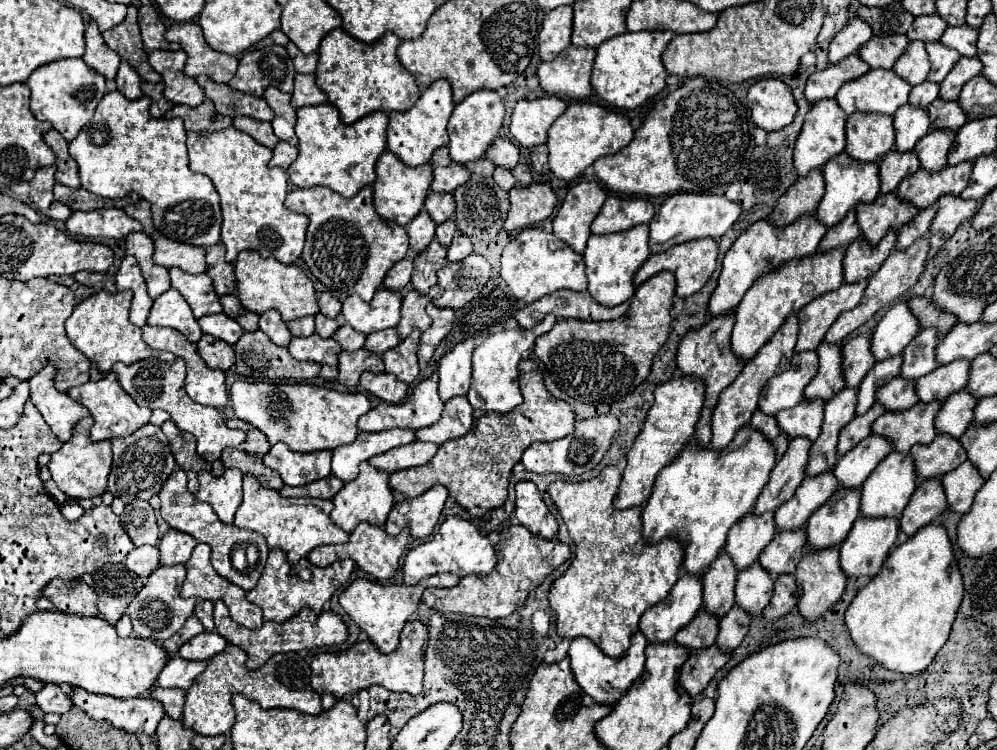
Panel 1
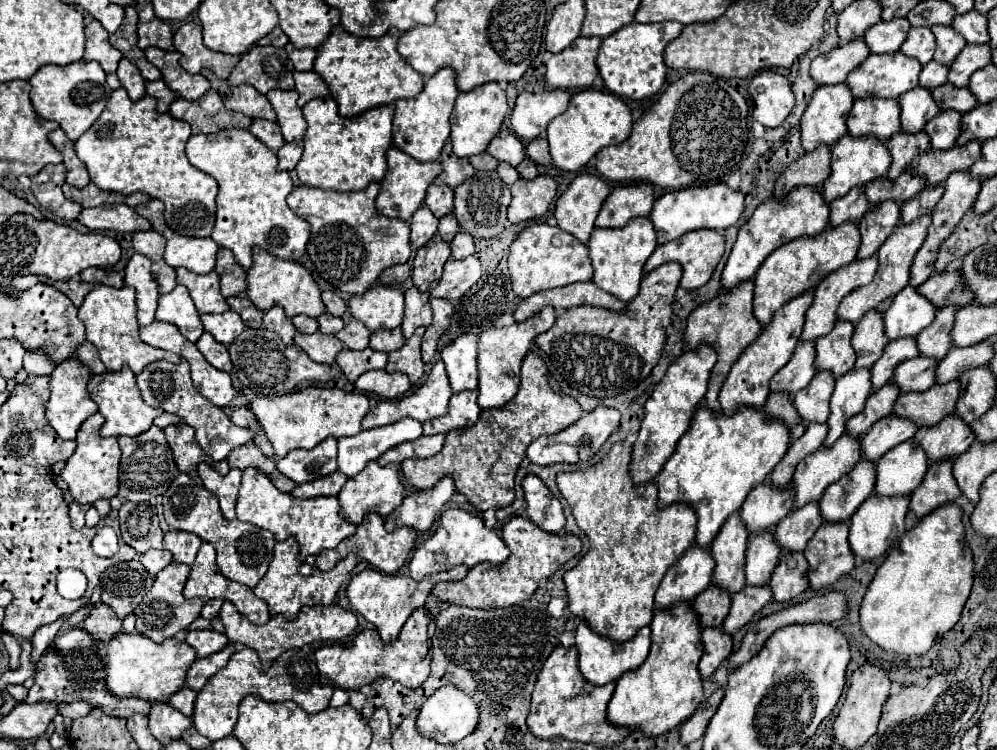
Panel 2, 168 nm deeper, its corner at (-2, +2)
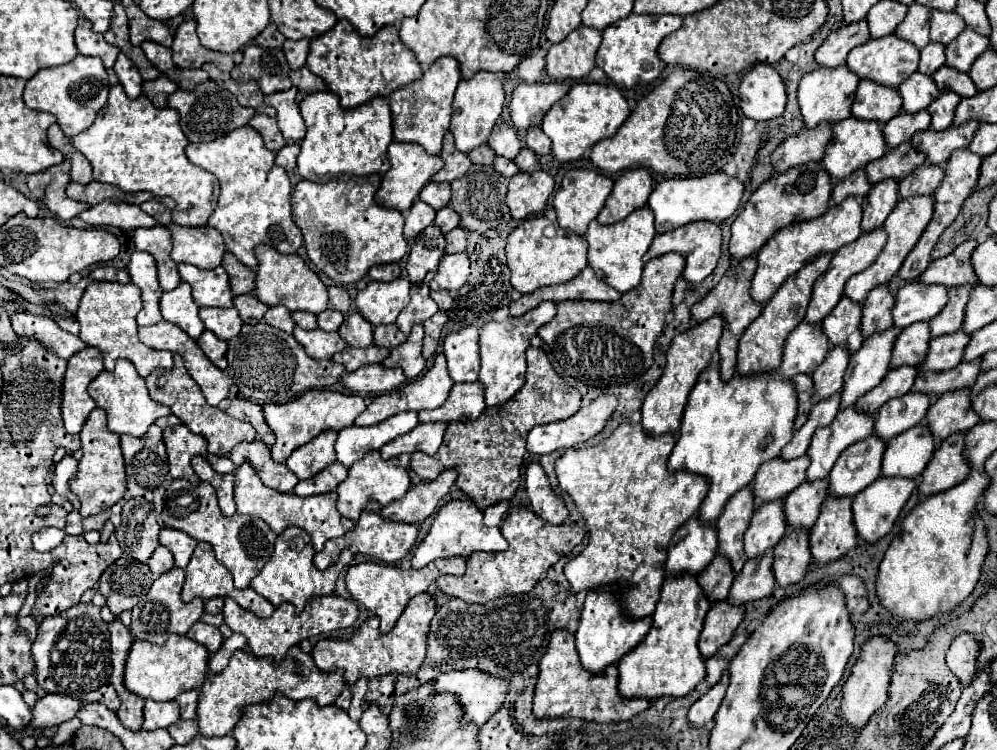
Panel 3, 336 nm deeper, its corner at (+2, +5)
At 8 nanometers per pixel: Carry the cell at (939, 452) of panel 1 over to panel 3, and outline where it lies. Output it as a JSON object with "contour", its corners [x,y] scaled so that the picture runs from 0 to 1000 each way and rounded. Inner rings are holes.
{"contour":[[[973,519],[959,521],[959,527],[947,527],[947,532],[939,532],[929,551],[929,569],[933,572],[939,591],[947,588],[955,577],[973,575],[981,559],[973,543]]]}

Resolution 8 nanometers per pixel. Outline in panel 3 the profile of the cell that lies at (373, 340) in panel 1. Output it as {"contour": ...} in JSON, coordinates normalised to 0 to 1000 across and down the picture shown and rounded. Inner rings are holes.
{"contour":[[[379,433],[375,436],[375,460],[377,463],[399,463],[401,457],[407,455],[407,447],[397,436],[397,433]]]}

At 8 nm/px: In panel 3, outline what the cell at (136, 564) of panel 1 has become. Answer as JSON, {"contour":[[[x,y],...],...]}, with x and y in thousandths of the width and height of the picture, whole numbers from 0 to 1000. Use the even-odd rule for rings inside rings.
{"contour":[[[156,729],[156,735],[152,737],[152,743],[148,745],[148,756],[154,767],[160,767],[169,759],[175,756],[175,745],[173,745],[173,737],[166,732],[166,729]]]}

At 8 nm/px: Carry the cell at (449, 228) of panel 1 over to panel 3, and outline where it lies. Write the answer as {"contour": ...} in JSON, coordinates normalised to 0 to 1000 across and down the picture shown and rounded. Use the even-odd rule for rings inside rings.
{"contour":[[[445,276],[445,279],[441,279],[441,281],[437,284],[435,297],[437,297],[437,300],[441,303],[441,308],[447,313],[447,311],[451,311],[455,303],[459,303],[461,289],[459,289],[459,284],[457,284],[453,276]]]}

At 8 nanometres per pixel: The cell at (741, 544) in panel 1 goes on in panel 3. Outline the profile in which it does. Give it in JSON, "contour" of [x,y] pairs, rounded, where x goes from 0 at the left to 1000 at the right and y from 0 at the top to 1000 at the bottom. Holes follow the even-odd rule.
{"contour":[[[780,609],[774,617],[766,617],[766,623],[762,623],[754,644],[758,671],[784,668],[790,657],[794,657],[808,641],[806,639],[808,625],[810,625],[810,609],[794,612],[792,617],[786,617]]]}

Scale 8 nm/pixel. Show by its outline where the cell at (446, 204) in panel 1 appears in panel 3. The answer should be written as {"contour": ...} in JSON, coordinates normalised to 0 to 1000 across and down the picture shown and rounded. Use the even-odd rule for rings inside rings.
{"contour":[[[429,244],[423,255],[421,255],[421,265],[425,271],[429,271],[431,276],[435,276],[437,281],[447,276],[451,268],[451,244]]]}

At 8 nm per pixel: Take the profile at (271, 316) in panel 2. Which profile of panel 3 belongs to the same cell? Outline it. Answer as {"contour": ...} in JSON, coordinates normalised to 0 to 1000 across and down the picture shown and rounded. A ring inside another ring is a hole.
{"contour":[[[283,407],[271,409],[271,412],[267,415],[267,420],[265,420],[265,428],[267,428],[269,433],[277,436],[277,439],[287,441],[287,444],[293,444],[293,439],[295,439],[295,428],[293,428],[293,423],[291,423],[291,415],[285,412]]]}

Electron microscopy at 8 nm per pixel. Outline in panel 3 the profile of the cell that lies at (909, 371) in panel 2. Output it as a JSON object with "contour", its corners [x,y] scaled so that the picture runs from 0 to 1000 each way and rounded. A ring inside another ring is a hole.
{"contour":[[[959,441],[955,447],[947,447],[943,452],[935,452],[929,479],[925,487],[921,487],[921,497],[929,495],[953,495],[957,492],[965,479],[965,468],[971,460],[973,447],[967,447],[967,441]]]}

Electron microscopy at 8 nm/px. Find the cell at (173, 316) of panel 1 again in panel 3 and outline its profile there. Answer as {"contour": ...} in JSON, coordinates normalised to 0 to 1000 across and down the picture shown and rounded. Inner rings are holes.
{"contour":[[[181,377],[175,388],[162,391],[160,399],[162,425],[179,433],[193,452],[199,452],[205,441],[205,431],[199,420],[199,407],[193,399],[189,377]]]}

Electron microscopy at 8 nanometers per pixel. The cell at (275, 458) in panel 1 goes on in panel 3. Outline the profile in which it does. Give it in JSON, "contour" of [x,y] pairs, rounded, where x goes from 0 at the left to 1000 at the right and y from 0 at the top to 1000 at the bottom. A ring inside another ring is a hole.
{"contour":[[[325,575],[317,585],[313,585],[313,591],[299,596],[285,617],[299,639],[311,639],[325,623],[337,617],[335,588],[337,575]]]}

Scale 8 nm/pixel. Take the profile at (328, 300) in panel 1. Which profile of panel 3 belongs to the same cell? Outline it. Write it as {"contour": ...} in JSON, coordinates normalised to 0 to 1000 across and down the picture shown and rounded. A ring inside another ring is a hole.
{"contour":[[[329,383],[329,393],[331,393],[331,409],[341,415],[341,417],[349,417],[351,415],[351,393],[347,388],[347,383]]]}

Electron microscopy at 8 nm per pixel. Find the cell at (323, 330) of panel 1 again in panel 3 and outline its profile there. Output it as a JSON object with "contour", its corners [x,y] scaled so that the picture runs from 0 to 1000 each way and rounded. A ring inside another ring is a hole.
{"contour":[[[327,412],[323,417],[319,417],[319,436],[323,441],[339,441],[339,436],[343,433],[345,420],[341,415],[335,412]]]}

